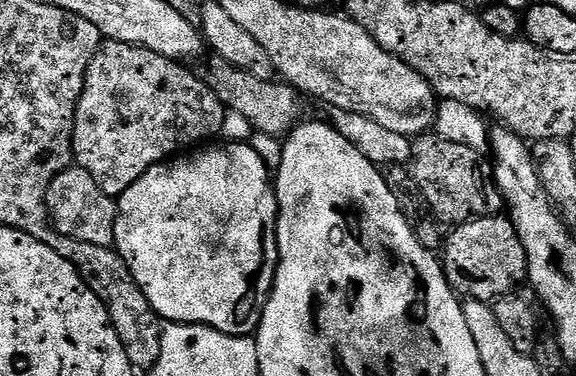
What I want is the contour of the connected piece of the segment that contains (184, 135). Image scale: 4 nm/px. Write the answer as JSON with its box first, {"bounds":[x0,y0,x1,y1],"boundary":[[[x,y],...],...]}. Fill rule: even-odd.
{"bounds":[76,40,226,198],"boundary":[[[105,40],[86,71],[84,90],[76,108],[78,165],[94,175],[106,195],[119,198],[150,166],[169,160],[185,149],[217,138],[226,124],[226,106],[208,87],[203,76],[188,70],[187,64],[121,41]]]}

